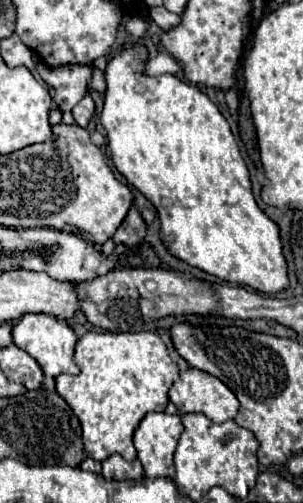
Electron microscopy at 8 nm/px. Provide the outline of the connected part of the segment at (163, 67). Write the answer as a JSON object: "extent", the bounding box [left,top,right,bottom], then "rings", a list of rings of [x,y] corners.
{"extent":[145,53,181,77],"rings":[[[159,53],[151,59],[147,59],[147,63],[145,63],[145,75],[151,75],[151,77],[165,75],[165,73],[179,75],[179,71],[181,71],[179,63],[175,63],[175,59],[171,59],[167,53]]]}

